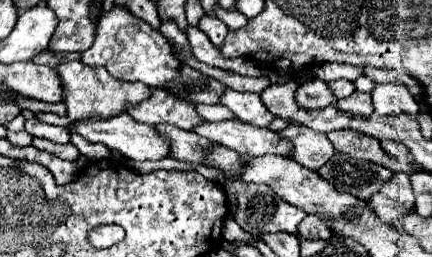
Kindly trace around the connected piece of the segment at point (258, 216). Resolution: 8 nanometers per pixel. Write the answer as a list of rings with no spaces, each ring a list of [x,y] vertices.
[[[226,181],[224,183],[226,191],[234,191],[238,195],[238,213],[236,213],[236,223],[252,233],[252,235],[264,235],[264,233],[276,233],[276,231],[286,231],[286,233],[296,233],[300,221],[304,219],[304,211],[298,207],[292,207],[290,203],[282,201],[268,185],[254,185],[254,183],[242,183],[242,181]]]

